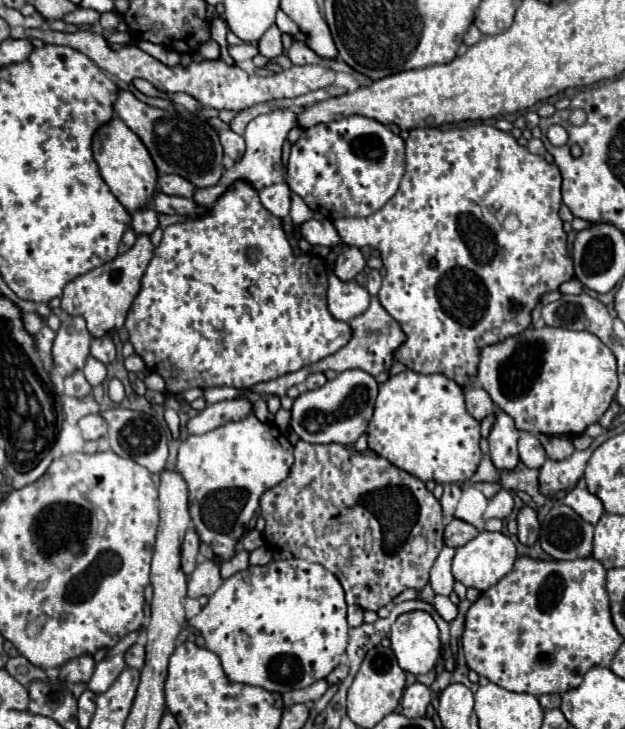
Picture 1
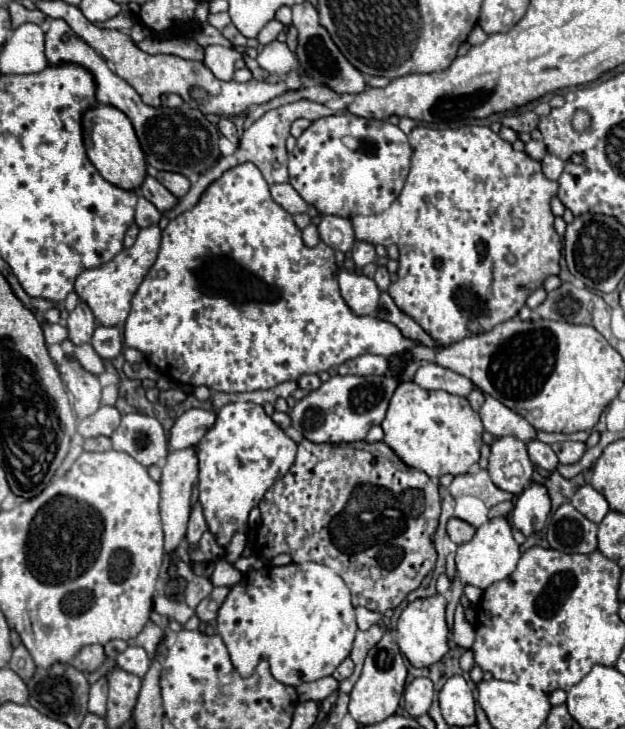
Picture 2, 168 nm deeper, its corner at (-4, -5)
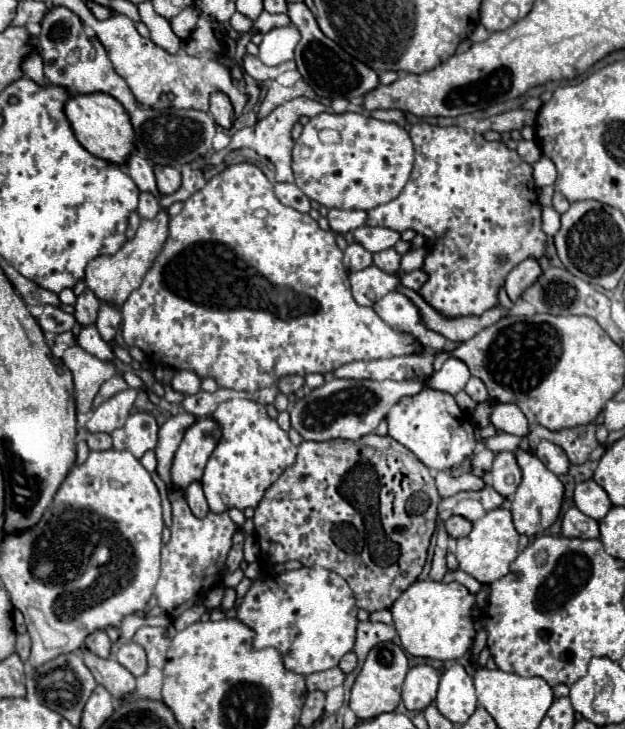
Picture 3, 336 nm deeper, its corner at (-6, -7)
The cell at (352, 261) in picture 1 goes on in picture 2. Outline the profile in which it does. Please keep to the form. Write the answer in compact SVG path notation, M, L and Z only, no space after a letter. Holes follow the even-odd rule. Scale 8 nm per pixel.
M356 242L354 248L352 248L352 260L354 260L356 268L364 268L366 264L374 262L376 260L374 246L368 244L368 242Z

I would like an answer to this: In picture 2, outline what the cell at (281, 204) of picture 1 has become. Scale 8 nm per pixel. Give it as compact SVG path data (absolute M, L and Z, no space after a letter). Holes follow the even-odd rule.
M272 184L270 186L272 198L288 212L288 214L300 214L308 212L308 204L300 198L300 194L290 184Z

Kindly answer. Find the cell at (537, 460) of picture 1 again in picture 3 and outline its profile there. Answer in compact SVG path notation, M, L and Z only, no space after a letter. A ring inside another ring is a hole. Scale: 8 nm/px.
M542 440L538 446L536 446L536 456L546 464L548 470L552 470L554 474L566 474L568 468L570 468L570 460L566 456L566 452L552 444L550 440Z

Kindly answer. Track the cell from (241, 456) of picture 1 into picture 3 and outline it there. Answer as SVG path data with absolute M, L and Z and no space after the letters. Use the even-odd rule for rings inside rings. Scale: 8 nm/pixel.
M228 400L218 406L214 420L218 420L222 426L222 438L212 452L202 476L202 488L210 510L226 512L232 506L238 510L258 506L264 492L288 466L296 462L298 448L288 440L288 434L278 426L278 422L266 414L266 406L254 400Z

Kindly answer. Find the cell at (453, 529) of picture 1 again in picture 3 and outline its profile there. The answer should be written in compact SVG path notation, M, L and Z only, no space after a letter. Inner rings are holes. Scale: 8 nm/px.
M450 516L444 524L446 524L446 532L452 538L462 538L462 536L466 536L472 530L472 522L462 518L462 516Z

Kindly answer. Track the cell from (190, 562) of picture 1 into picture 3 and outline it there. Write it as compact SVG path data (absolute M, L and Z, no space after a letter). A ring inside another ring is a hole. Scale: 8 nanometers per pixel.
M192 482L192 484L186 488L186 500L188 500L190 510L192 510L196 516L204 516L204 514L208 512L206 496L204 496L204 492L202 492L202 484L200 484L200 482Z

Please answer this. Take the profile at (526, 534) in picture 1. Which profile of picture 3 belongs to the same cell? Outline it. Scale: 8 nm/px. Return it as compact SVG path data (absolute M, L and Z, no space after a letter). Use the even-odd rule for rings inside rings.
M520 446L514 450L514 456L516 456L516 462L522 470L522 482L514 494L512 508L510 508L512 518L514 518L514 526L516 526L518 534L538 536L558 520L560 508L562 508L562 498L564 498L564 486L562 486L560 478L554 472L550 472L530 448Z

